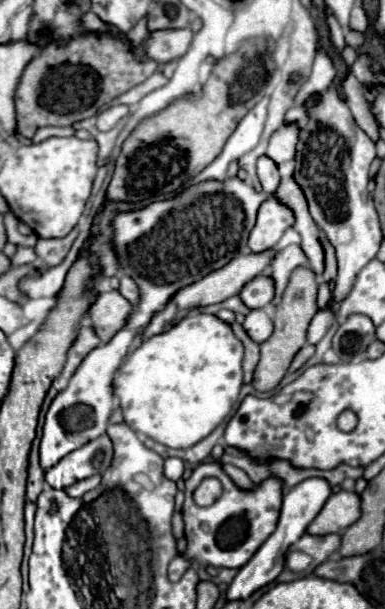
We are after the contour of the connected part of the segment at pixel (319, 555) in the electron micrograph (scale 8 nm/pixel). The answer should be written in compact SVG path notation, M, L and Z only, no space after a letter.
M303 534L291 548L305 552L313 558L311 568L313 570L317 564L325 562L329 558L329 554L333 554L341 544L341 536L339 534L327 534L327 536L311 536L311 534Z

